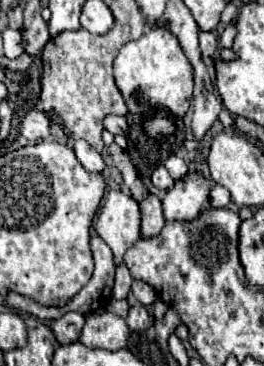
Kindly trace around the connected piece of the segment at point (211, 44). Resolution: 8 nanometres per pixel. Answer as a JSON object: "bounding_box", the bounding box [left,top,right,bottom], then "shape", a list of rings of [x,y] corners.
{"bounding_box":[200,32,219,56],"shape":[[[200,32],[200,50],[206,56],[212,56],[219,47],[219,41],[212,32]]]}

